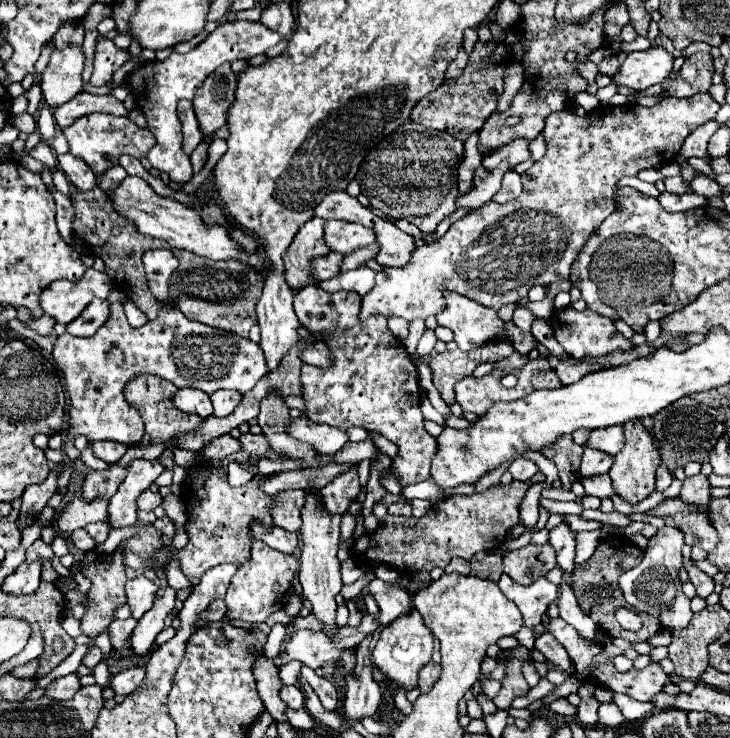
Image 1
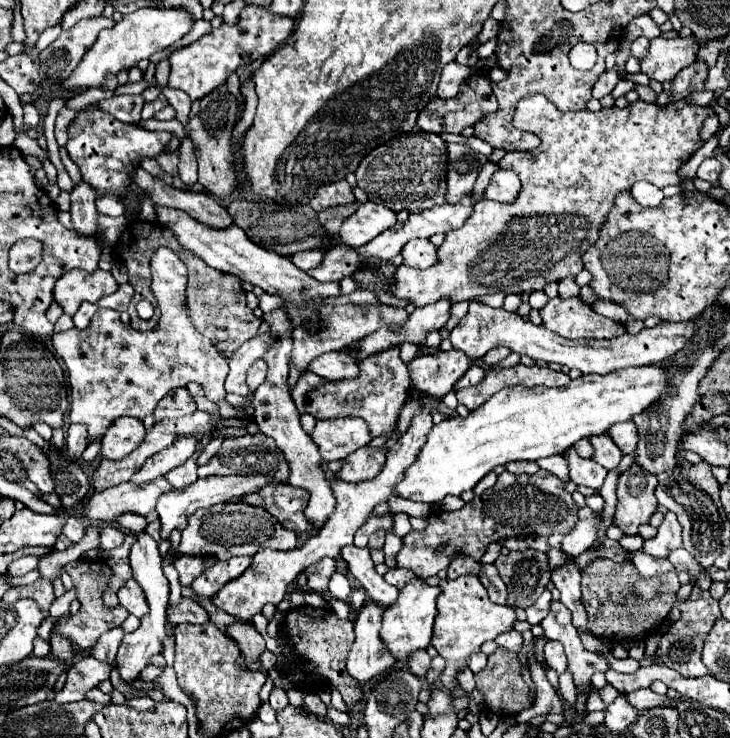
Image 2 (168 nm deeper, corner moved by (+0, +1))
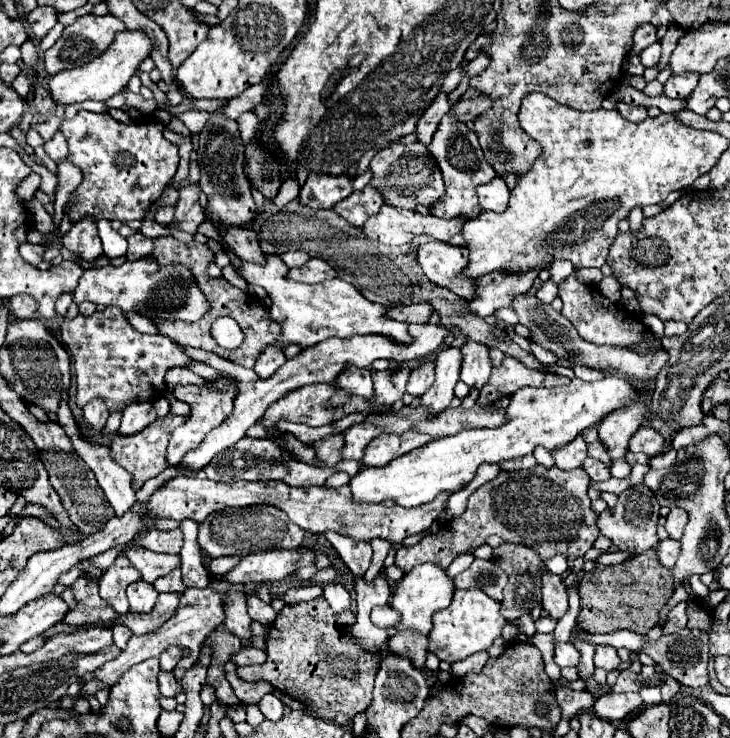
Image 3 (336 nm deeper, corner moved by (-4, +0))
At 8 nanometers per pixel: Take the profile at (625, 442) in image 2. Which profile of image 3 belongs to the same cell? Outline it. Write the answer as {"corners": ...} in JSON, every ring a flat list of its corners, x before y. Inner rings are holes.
{"corners":[[641,426,629,440,629,452,643,452,647,456,657,456,661,454,663,448,663,438,659,432,655,432,649,426]]}

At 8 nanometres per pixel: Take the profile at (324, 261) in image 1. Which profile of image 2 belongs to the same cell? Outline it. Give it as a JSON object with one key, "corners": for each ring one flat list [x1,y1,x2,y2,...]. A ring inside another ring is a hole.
{"corners":[[313,249,313,251,299,251,299,253,293,253,289,259,293,261,293,265,297,265,301,271,309,271,313,267,317,267,323,259,323,251,319,249]]}

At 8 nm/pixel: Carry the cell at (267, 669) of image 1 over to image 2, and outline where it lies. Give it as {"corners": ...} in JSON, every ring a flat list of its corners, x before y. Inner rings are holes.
{"corners":[[239,619,227,627,227,635,237,641,237,645,239,645,241,653,245,655,247,665,251,669,263,669,259,665,259,655,265,651,265,639,255,631,253,623]]}

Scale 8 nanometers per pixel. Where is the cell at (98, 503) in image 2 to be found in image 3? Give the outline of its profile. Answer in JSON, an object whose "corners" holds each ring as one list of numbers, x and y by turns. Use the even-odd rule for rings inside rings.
{"corners":[[177,476,165,482,161,488,157,488,147,502,149,514,153,518,173,518,177,522,191,518,195,522,203,522,207,514,219,512,225,508,237,508,237,506,253,506,253,504,267,504,281,508,291,522,301,526,305,532,311,534,325,534,327,530,335,532,345,532,357,542,369,542,373,538,383,538,389,540,391,544,403,542,407,536,419,534,427,530,439,514,445,510,447,496,441,494,437,500,417,506,417,508,405,508,405,506,385,506,385,504,365,504,365,502,355,502,349,486,341,488,329,488,329,486,319,486,319,488,291,488,285,482,213,482,207,478,187,478,187,476]]}

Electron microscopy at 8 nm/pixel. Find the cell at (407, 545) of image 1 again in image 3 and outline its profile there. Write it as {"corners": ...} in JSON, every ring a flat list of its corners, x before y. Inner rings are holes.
{"corners":[[537,464,533,470,501,470,497,478,469,496,467,510,449,522,449,530,441,528,437,534,425,536,423,542,415,546,401,546,394,564,403,570,403,574,423,562,433,562,447,570,459,554,473,554,475,548,485,544,493,534,501,536,505,542,531,546,543,560,551,558,555,552,567,558,579,558,599,536,595,524,597,514,591,510,587,498,587,484,589,476,581,468,575,472,563,472,559,468,547,470]]}

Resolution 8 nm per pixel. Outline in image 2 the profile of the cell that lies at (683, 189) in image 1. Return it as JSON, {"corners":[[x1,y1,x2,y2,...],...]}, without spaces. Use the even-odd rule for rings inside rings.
{"corners":[[529,95,529,97,523,97,519,103,517,103,517,109,515,109,515,115,513,115,513,125,519,127,521,131,529,131,529,133,535,133,539,135,541,139,541,145,535,147,533,151,527,151,527,153,507,153,501,161,499,161,499,167,501,169,514,171,521,181,521,191,517,195,515,201,511,203,495,203,495,201,479,201,475,207,473,207,473,213,469,215,469,219,463,223,463,227,459,229,453,229,445,235,445,241,443,245,437,249,437,255,439,255,439,263,429,267,429,269,413,269,413,267,407,267,407,265,401,265,397,267,397,283,393,285,393,295,395,297,401,297,401,299,409,299,415,307,425,307,425,305,431,305,435,303,437,299,449,295,453,299,453,303,459,303,459,301,473,301,481,295,487,295,487,293,497,293,497,291,503,291,505,295,509,293,529,293,529,291,537,291,537,289,543,289,547,283,551,281,561,281,569,275,577,275,579,271,583,271,583,261,581,257,587,253,587,249,591,249,597,239,599,239,599,231,601,231,601,225,605,223,607,219,607,213,611,211,613,207,613,201,619,193,623,191,629,191,633,187,635,181,649,181,653,183,655,187,663,189,667,185,679,185,679,177,677,177,677,171,679,167,689,161,689,157,701,149,703,145,703,139,699,137,699,131,703,127,703,121,705,117,711,113,711,107,695,107,695,105,689,105,685,101,677,101,677,103,671,103,667,105,667,109,659,109,657,105,651,105,651,103,645,103,645,101,635,101,629,109,619,109,619,107,611,107,611,109,601,109,597,113,593,111,575,111,575,113,563,113,559,111,545,95]]}

